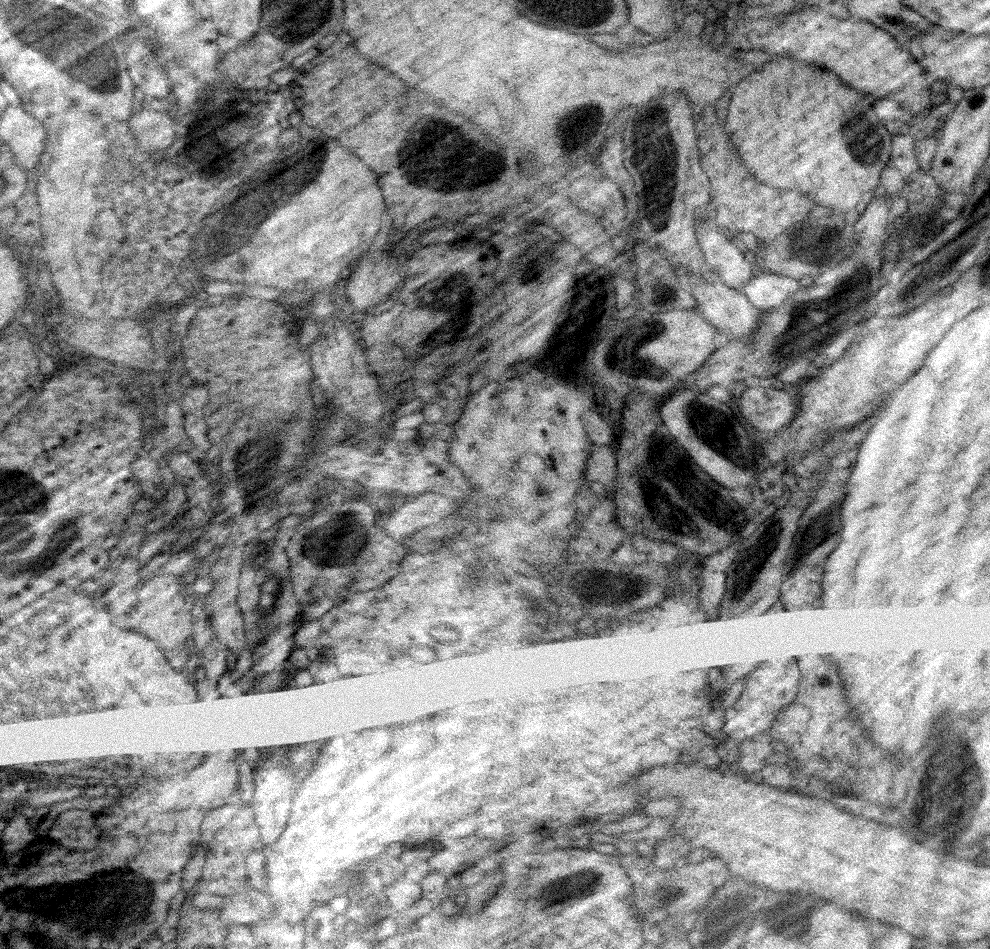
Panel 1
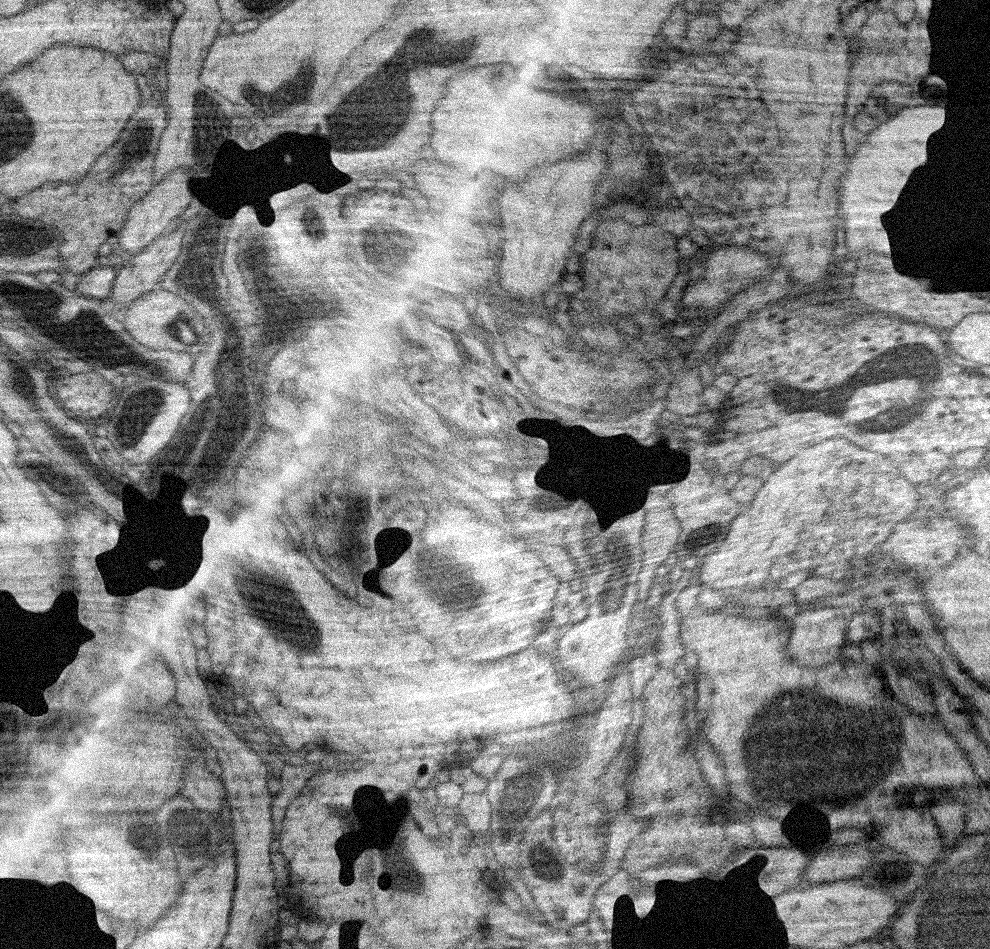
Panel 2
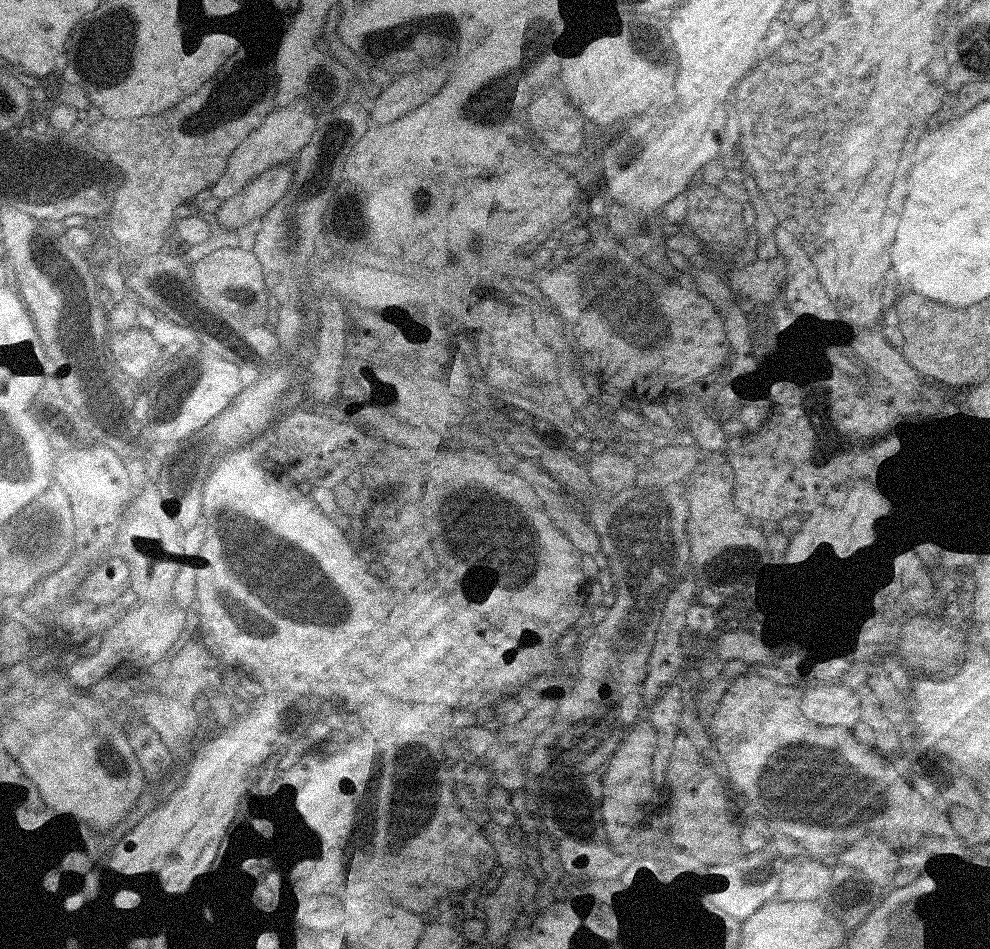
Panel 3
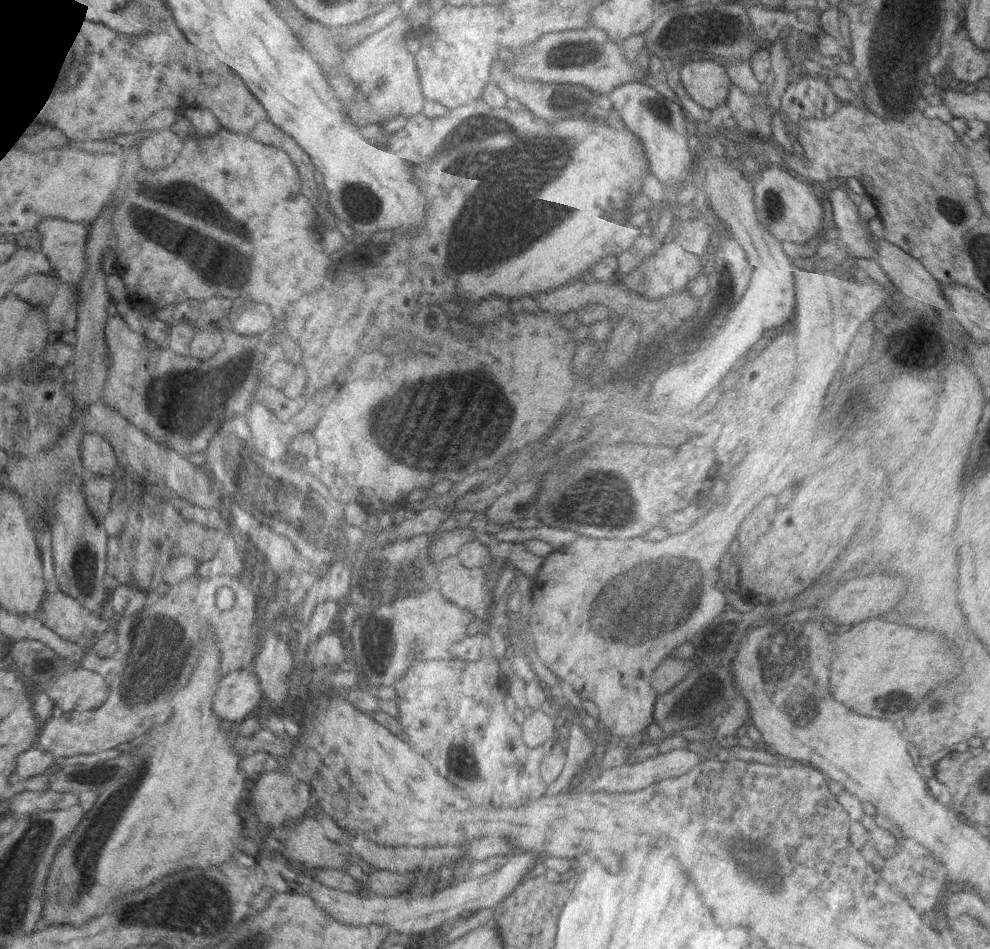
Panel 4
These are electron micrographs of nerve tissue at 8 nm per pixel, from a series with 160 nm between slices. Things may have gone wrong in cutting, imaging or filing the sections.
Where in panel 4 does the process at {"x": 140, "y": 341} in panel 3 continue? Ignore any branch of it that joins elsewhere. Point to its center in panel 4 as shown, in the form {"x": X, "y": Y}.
{"x": 708, "y": 83}

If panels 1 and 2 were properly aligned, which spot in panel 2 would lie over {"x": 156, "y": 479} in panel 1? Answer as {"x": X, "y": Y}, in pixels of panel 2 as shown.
{"x": 720, "y": 397}

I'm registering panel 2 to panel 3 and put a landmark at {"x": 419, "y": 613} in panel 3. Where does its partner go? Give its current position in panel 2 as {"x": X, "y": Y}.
{"x": 388, "y": 681}

